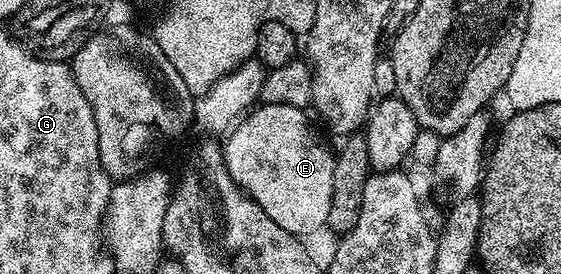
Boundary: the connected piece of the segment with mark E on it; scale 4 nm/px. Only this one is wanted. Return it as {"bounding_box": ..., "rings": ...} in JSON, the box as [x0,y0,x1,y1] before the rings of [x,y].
{"bounding_box":[225,104,335,236],"rings":[[[263,104],[231,131],[225,145],[228,172],[268,216],[298,236],[326,227],[332,202],[335,154],[313,130],[305,110],[290,105]]]}

